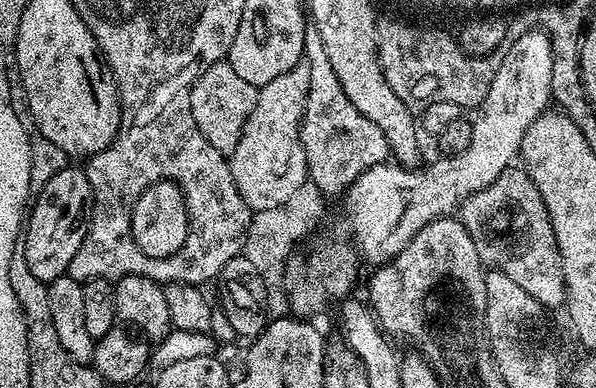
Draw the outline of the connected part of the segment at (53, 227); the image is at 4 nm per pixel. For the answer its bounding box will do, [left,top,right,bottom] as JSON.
[22,164,92,283]

